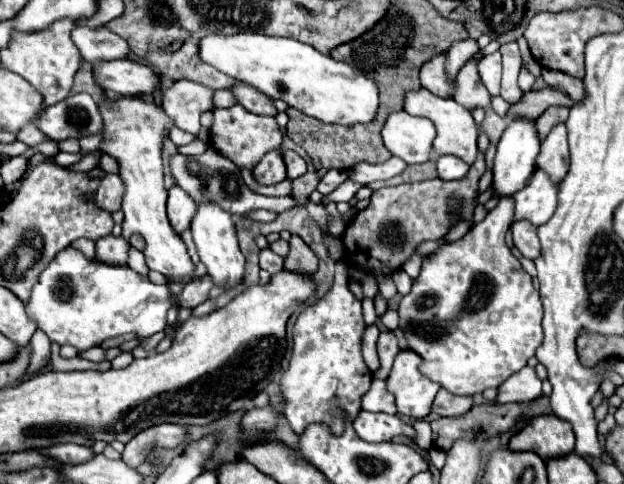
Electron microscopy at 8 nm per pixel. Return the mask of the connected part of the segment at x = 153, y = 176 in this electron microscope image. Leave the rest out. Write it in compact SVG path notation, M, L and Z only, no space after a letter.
M104 96L98 104L104 118L100 150L116 158L124 182L122 198L122 236L130 238L134 232L142 234L146 240L146 264L150 270L158 270L168 278L182 280L184 276L194 276L194 264L186 252L182 238L172 230L166 216L166 188L162 178L162 144L168 138L172 120L166 116L162 106L144 102L140 98L108 98Z

